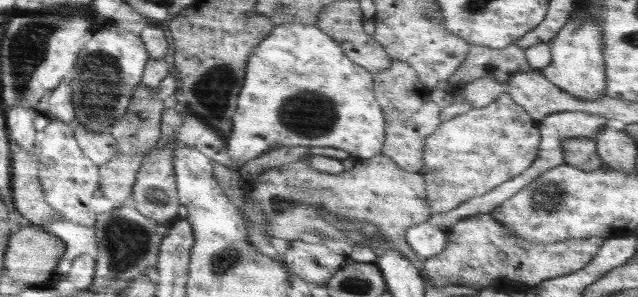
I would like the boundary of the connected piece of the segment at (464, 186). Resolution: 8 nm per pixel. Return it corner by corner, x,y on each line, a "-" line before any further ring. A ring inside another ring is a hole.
504,92
482,108
459,114
452,120
441,122
440,126
426,138
424,143
424,167
417,173
426,182
425,194
427,206
434,213
444,214
467,202
493,190
499,184
522,174
530,168
538,157
541,134
536,122
531,116
512,99
508,92

